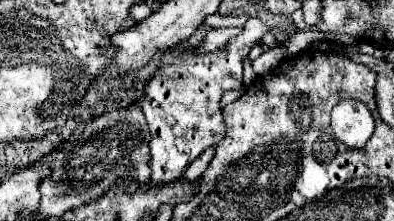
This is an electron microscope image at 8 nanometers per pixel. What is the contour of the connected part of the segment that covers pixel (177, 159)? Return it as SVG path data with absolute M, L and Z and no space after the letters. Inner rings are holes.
M249 18L242 33L230 38L220 50L196 54L196 48L172 48L162 54L158 70L146 82L142 102L152 134L152 174L148 184L170 184L178 180L192 160L224 138L226 128L220 112L220 98L226 90L242 88L244 58L248 58L252 47L268 30L260 19Z

